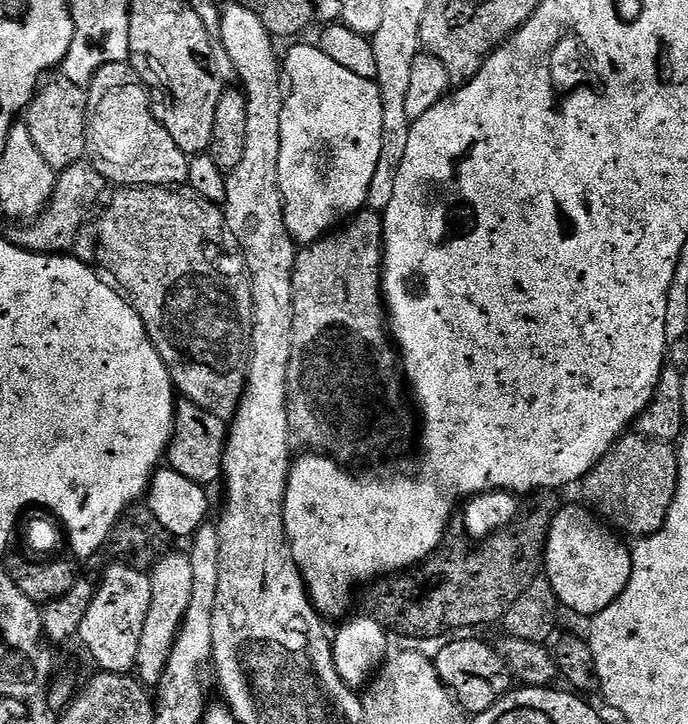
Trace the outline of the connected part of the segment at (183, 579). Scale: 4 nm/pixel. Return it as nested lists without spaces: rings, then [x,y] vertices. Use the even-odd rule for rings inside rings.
[[[174,550],[174,558],[166,554],[166,562],[157,560],[150,575],[152,578],[150,614],[146,614],[146,630],[142,630],[142,646],[138,646],[134,672],[141,684],[156,686],[159,685],[162,674],[166,674],[166,666],[174,650],[176,635],[180,632],[184,615],[190,606],[190,593],[194,590],[194,573],[188,555],[178,558],[178,550]]]

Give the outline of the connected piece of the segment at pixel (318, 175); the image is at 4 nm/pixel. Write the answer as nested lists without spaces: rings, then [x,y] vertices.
[[[315,43],[296,44],[289,50],[288,64],[286,60],[286,84],[287,95],[285,95],[284,109],[280,115],[282,134],[280,135],[280,153],[278,154],[278,182],[280,183],[280,193],[284,199],[284,221],[288,227],[288,233],[292,235],[292,239],[297,245],[307,246],[320,239],[321,236],[331,233],[337,225],[355,216],[367,205],[370,182],[374,182],[374,170],[378,166],[378,158],[382,154],[382,98],[380,97],[380,86],[375,80],[358,78],[358,74],[353,74],[351,70],[338,66],[338,62],[326,58],[326,54],[322,54],[322,50]]]

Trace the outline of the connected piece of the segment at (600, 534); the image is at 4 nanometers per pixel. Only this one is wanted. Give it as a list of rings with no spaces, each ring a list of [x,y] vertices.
[[[587,507],[564,508],[553,515],[543,571],[565,609],[591,618],[606,610],[606,606],[626,590],[632,573],[632,553],[623,539],[614,542],[616,536],[617,533],[601,523]]]

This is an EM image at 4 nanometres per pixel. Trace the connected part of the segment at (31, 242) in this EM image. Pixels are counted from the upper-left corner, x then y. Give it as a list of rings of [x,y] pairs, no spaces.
[[[81,162],[79,164],[72,164],[72,165],[70,165],[69,168],[63,169],[63,171],[61,171],[59,173],[59,175],[57,175],[56,189],[54,189],[52,191],[52,199],[49,200],[47,208],[45,208],[44,211],[41,212],[40,215],[37,216],[35,220],[31,221],[31,223],[29,223],[27,226],[17,227],[20,229],[18,229],[17,232],[14,234],[11,233],[10,239],[13,244],[16,244],[17,246],[19,246],[19,248],[25,248],[27,250],[27,252],[38,252],[41,254],[60,254],[60,253],[63,253],[65,251],[65,249],[67,249],[64,247],[66,247],[67,244],[70,243],[71,240],[75,238],[76,231],[78,231],[80,228],[80,223],[82,223],[83,220],[86,219],[88,216],[88,204],[92,204],[96,200],[96,184],[94,181],[92,181],[93,173],[90,171],[90,168],[89,168],[90,173],[88,173],[88,168],[86,165],[87,165],[87,163],[84,163],[84,162]]]

